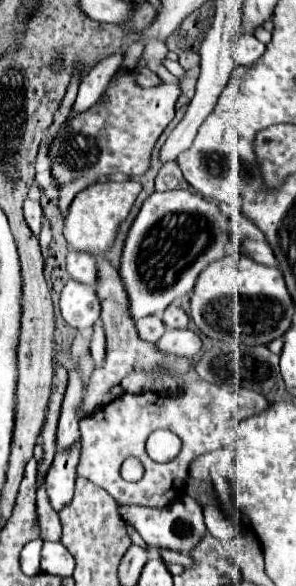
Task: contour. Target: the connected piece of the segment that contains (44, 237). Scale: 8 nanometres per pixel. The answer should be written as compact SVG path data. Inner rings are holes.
M44 222L42 231L39 235L39 243L44 260L48 256L48 247L51 240L52 240L52 234L51 234L50 225L48 222Z

